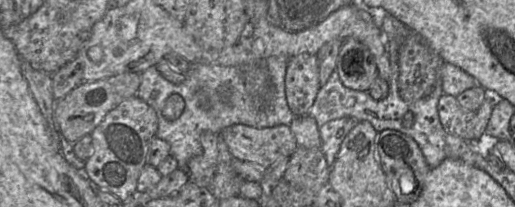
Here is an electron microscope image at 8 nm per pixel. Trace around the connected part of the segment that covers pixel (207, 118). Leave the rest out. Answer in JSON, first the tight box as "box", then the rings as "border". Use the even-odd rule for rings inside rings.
{"box":[136,55,295,173],"border":[[[284,55],[271,56],[260,65],[247,67],[192,63],[180,84],[169,82],[155,66],[151,66],[139,73],[140,85],[136,96],[154,109],[158,121],[155,136],[170,145],[170,155],[177,160],[179,168],[188,173],[189,160],[203,153],[200,142],[203,131],[220,134],[223,129],[234,124],[255,128],[291,124],[295,116],[288,107],[284,85],[288,60]],[[221,86],[230,89],[229,102],[221,100],[218,94]],[[173,94],[183,98],[185,107],[179,118],[170,121],[163,116],[162,111],[166,100]]]}

